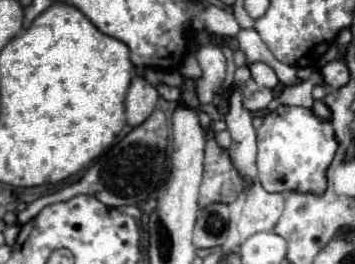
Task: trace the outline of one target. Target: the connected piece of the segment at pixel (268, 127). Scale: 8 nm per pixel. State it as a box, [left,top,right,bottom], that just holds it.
[258,106,338,194]

